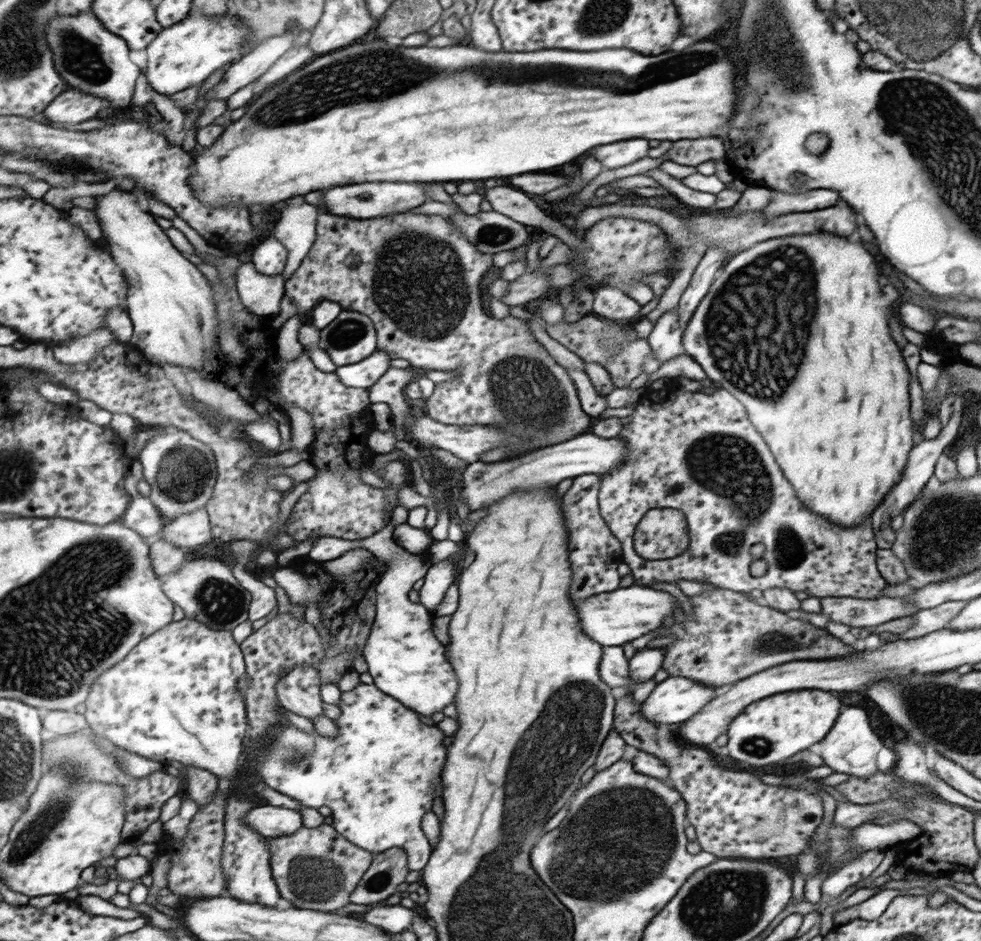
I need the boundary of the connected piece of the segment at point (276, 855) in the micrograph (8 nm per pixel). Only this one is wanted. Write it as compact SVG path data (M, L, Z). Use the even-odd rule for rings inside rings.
M329 821L317 828L303 825L297 833L270 838L267 844L272 853L274 879L282 898L301 909L332 913L346 907L373 862L371 853L358 848Z

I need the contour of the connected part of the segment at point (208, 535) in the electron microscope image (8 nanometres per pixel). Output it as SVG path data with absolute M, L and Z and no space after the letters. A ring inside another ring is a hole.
M198 510L165 522L159 533L159 543L171 542L175 546L201 546L214 541L208 510Z

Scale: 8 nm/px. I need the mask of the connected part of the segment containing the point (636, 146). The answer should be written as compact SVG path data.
M621 140L619 144L603 144L603 148L593 148L591 156L605 168L619 168L631 164L647 154L647 140Z

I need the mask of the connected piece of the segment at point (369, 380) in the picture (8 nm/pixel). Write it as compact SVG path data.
M377 350L357 364L348 364L337 369L339 379L349 388L368 389L386 373L390 366L390 353Z

